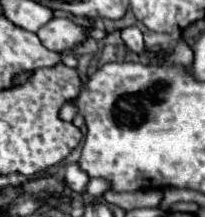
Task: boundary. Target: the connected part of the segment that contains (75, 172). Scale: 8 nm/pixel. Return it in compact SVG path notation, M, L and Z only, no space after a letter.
M74 163L74 165L68 165L66 167L64 183L66 183L66 187L70 191L84 191L86 189L86 183L88 183L88 175Z

